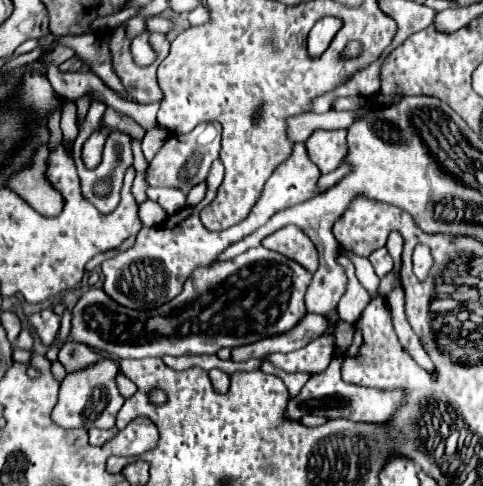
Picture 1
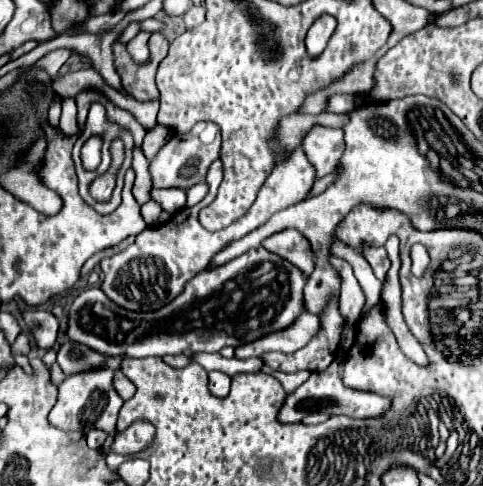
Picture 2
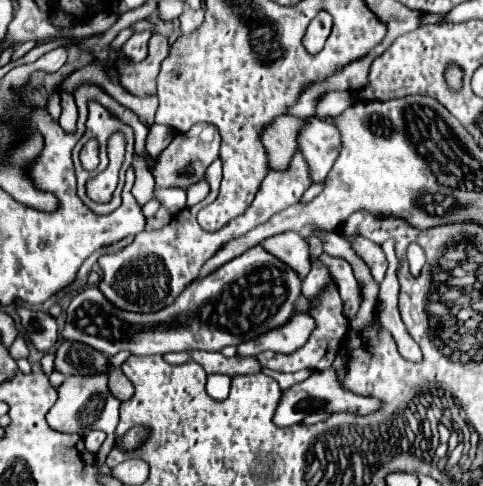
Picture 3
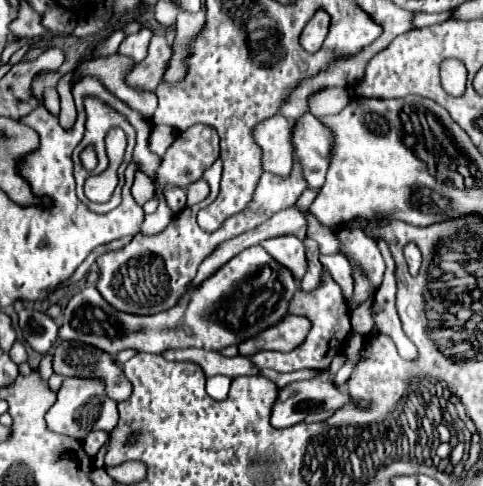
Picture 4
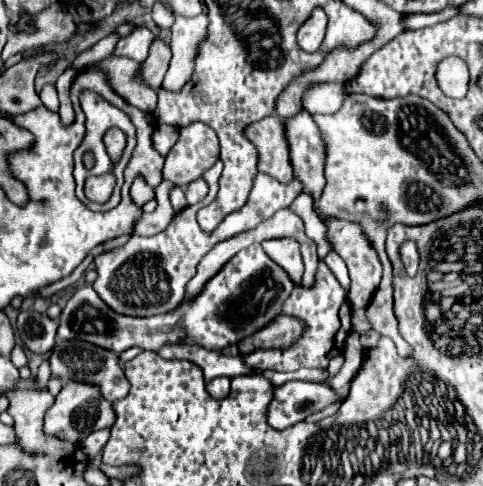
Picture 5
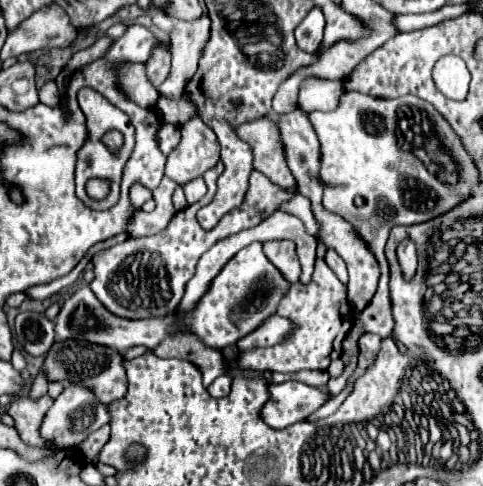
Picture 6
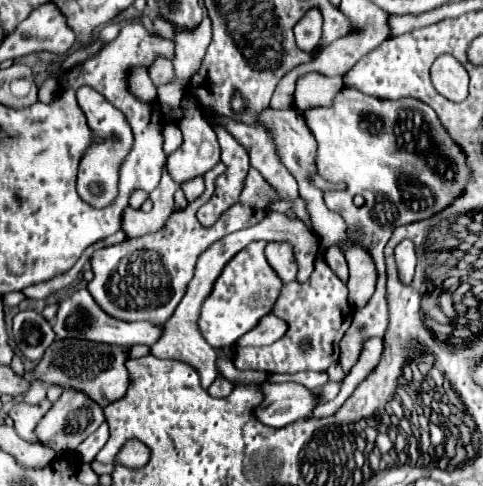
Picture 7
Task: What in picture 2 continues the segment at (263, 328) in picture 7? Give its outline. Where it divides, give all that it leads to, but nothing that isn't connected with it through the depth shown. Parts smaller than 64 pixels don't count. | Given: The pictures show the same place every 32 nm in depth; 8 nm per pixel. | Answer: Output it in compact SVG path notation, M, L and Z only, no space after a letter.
M304 310L296 318L296 324L292 324L292 328L284 328L284 332L272 332L272 336L262 336L252 344L242 344L240 348L236 348L236 358L260 356L270 350L292 354L302 346L306 346L308 340L318 332L318 328L320 328L318 316Z

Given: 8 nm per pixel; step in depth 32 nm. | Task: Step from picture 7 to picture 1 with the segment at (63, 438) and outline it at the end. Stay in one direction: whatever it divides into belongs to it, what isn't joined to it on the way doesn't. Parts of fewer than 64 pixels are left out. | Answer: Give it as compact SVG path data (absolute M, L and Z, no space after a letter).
M106 358L86 370L68 374L60 384L58 404L52 410L52 422L60 424L62 428L86 428L88 430L92 424L94 428L100 428L100 430L114 428L116 414L124 404L124 398L118 394L118 388L114 382L116 372L118 372L118 362L112 358Z

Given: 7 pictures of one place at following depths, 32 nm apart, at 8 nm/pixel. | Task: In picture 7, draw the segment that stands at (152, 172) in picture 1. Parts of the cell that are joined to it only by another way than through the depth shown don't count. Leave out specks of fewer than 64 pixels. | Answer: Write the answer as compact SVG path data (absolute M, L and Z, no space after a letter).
M184 96L182 100L182 108L184 108L184 116L178 122L178 128L184 134L184 144L168 156L168 174L172 176L174 182L182 184L186 180L192 180L196 176L206 174L210 168L214 168L220 162L220 146L218 146L218 138L210 138L214 132L214 128L208 124L208 120L204 118L198 102L192 96Z

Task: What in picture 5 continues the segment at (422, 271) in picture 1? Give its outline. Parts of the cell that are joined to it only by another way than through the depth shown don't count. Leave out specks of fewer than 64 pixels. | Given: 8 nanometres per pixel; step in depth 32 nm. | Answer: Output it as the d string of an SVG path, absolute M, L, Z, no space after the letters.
M404 242L400 246L400 258L402 258L402 264L406 268L406 274L408 276L414 276L416 270L418 270L418 250L416 250L416 244L414 242Z

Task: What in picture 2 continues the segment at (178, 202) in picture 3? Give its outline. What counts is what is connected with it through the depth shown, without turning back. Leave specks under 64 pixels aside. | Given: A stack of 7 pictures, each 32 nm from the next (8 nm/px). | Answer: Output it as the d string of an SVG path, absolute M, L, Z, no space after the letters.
M164 188L152 190L152 200L156 200L168 214L176 214L186 206L186 192L180 188Z

